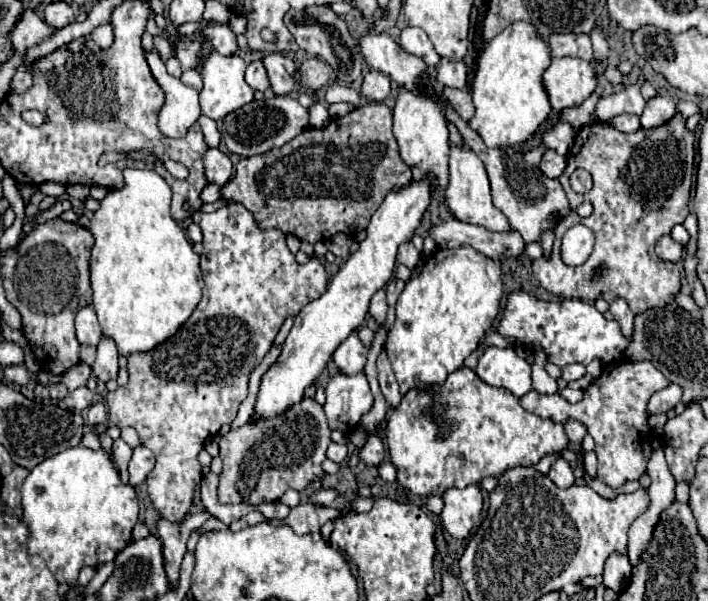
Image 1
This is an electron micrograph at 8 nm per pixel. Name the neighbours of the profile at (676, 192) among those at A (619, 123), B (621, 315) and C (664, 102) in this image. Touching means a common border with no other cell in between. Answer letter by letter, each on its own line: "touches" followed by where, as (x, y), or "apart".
A: touches (621, 130)
B: touches (626, 302)
C: touches (661, 124)

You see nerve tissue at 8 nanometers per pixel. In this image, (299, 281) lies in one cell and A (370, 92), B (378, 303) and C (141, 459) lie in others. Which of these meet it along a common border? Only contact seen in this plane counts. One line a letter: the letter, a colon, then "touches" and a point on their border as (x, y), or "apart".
A: apart
B: apart
C: touches (154, 456)

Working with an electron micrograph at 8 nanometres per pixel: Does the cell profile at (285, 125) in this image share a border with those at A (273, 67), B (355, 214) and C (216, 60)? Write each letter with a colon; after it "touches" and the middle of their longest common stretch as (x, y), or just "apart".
A: touches (284, 94)
B: touches (278, 147)
C: touches (237, 108)

